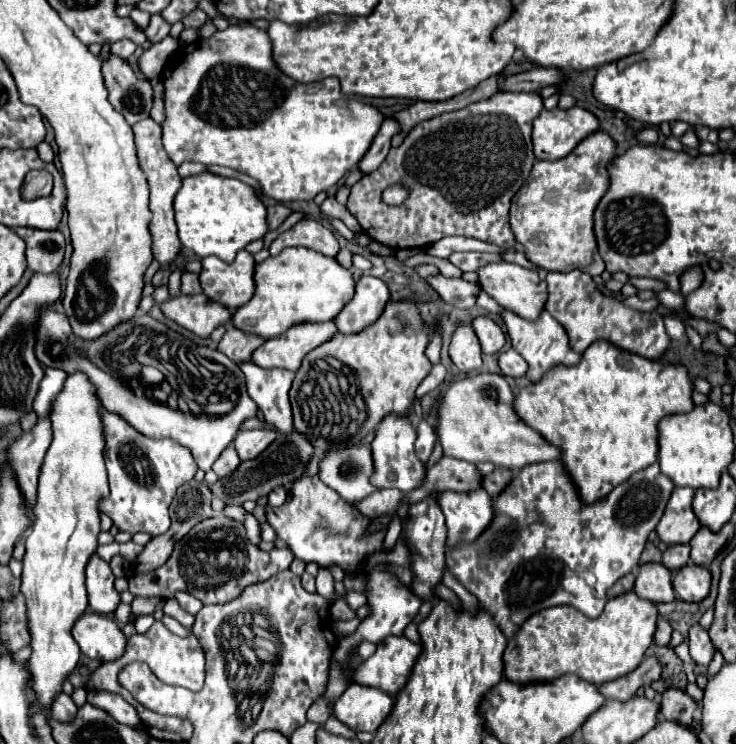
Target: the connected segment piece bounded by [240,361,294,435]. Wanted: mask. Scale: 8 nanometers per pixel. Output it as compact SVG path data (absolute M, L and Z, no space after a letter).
M252 361L240 363L246 377L246 389L258 409L264 413L266 423L274 425L280 435L292 433L292 409L288 389L292 385L292 371L286 369L260 369Z

